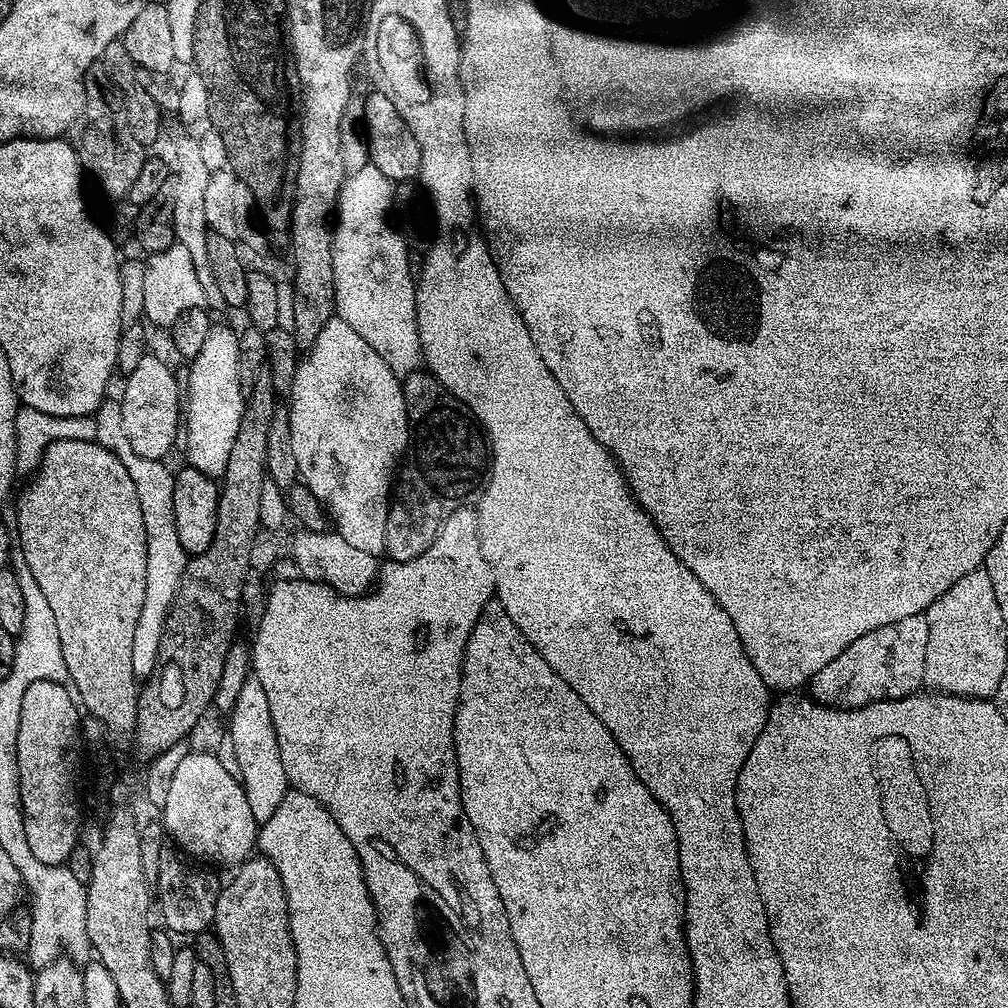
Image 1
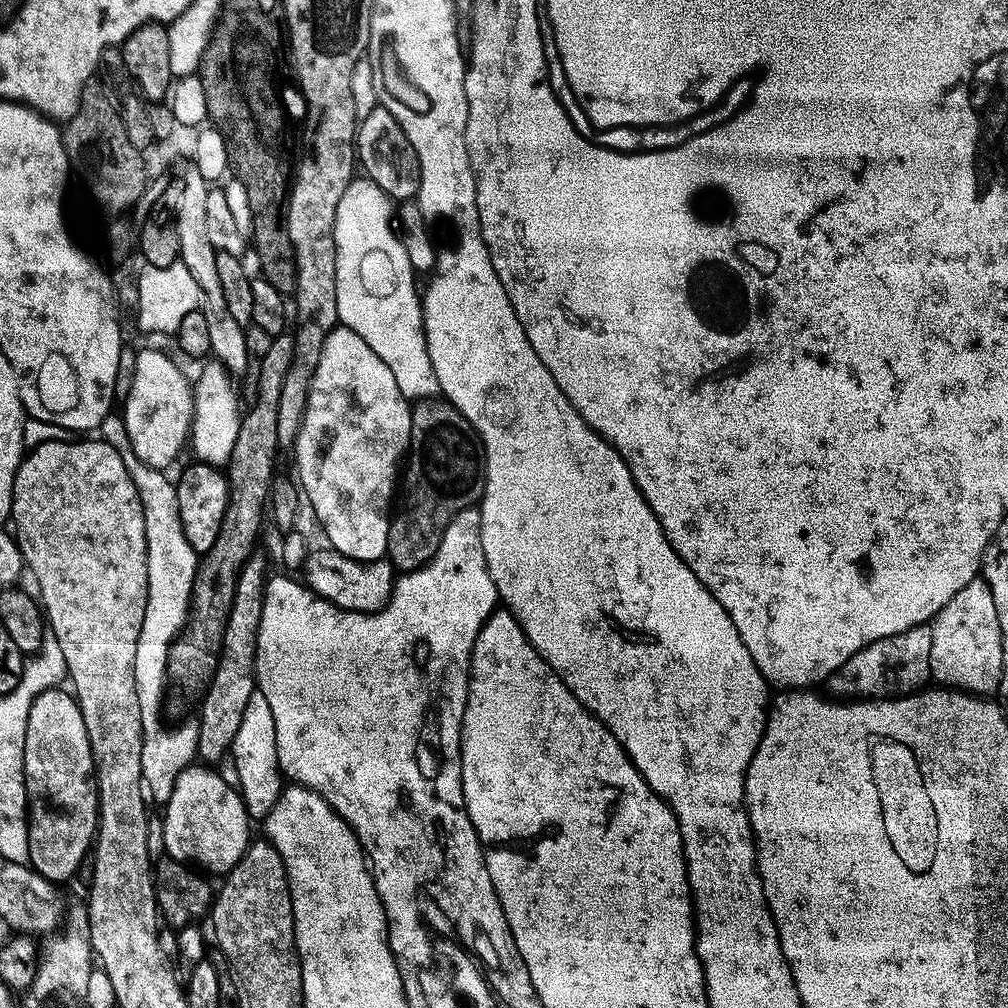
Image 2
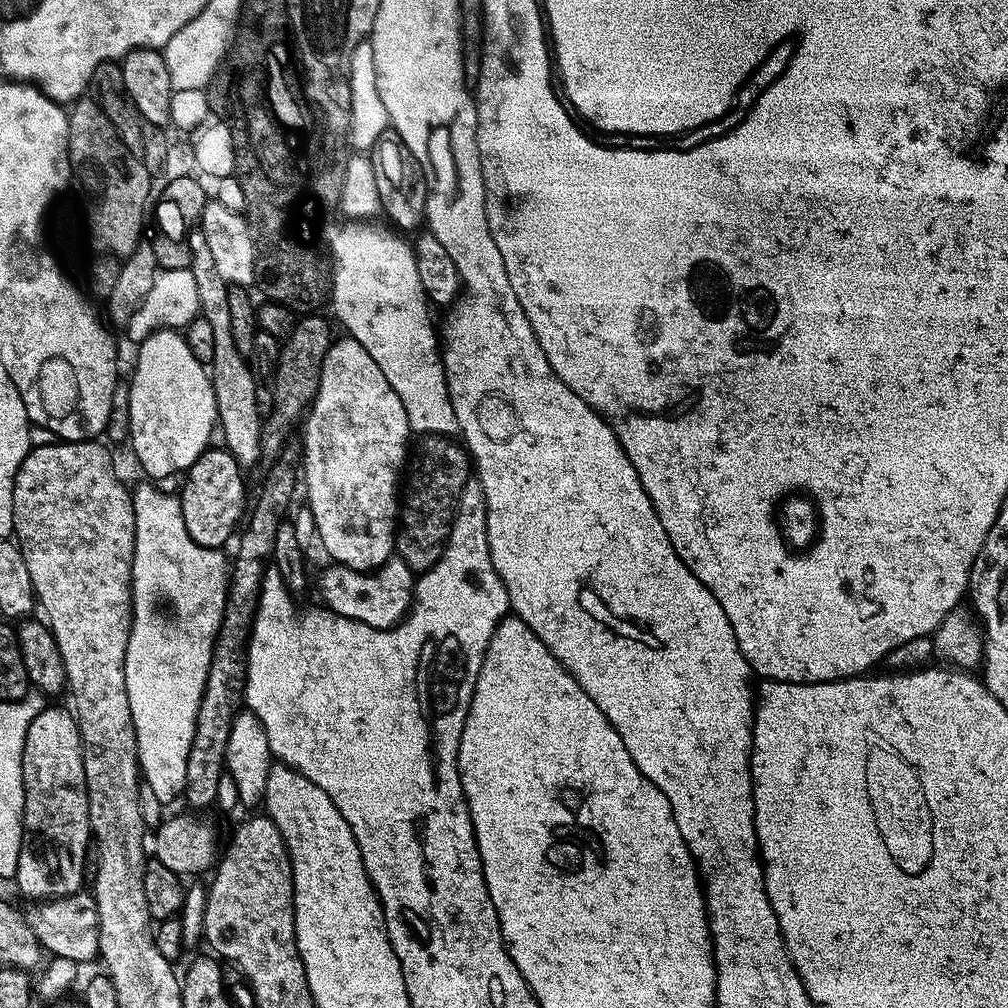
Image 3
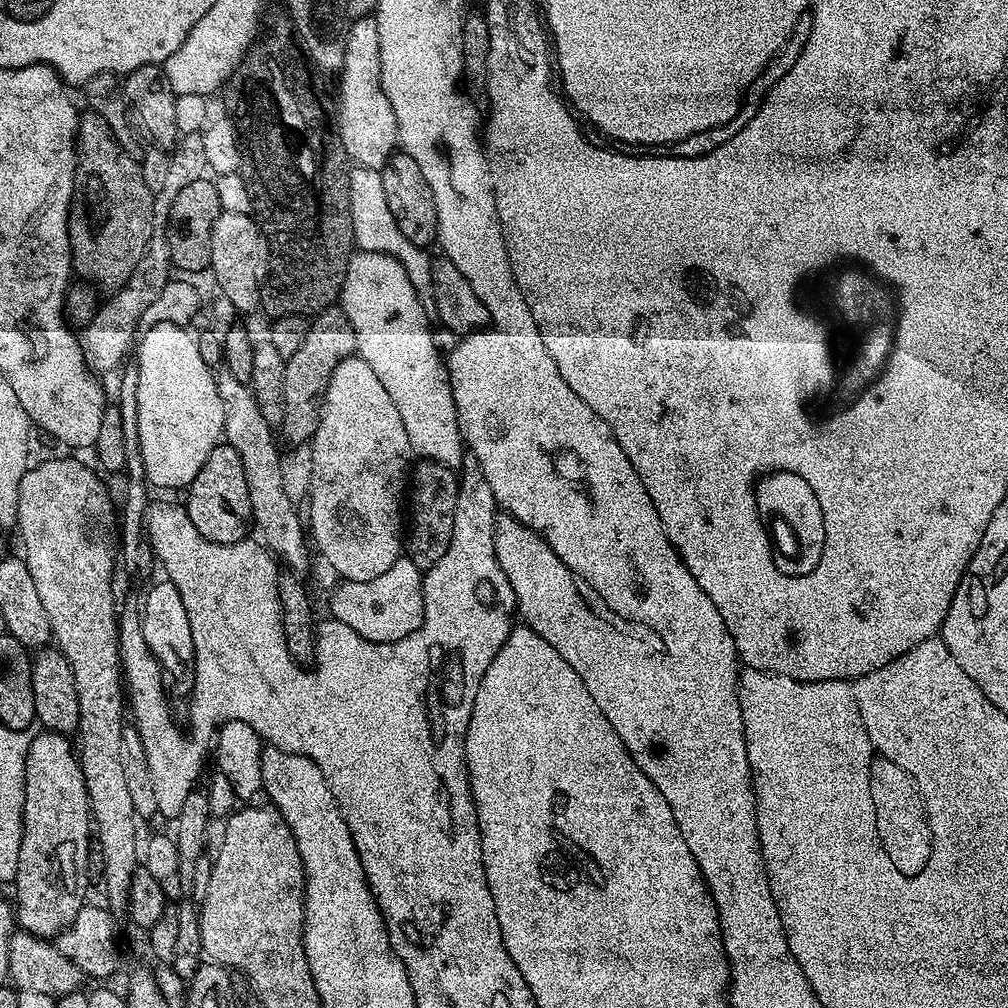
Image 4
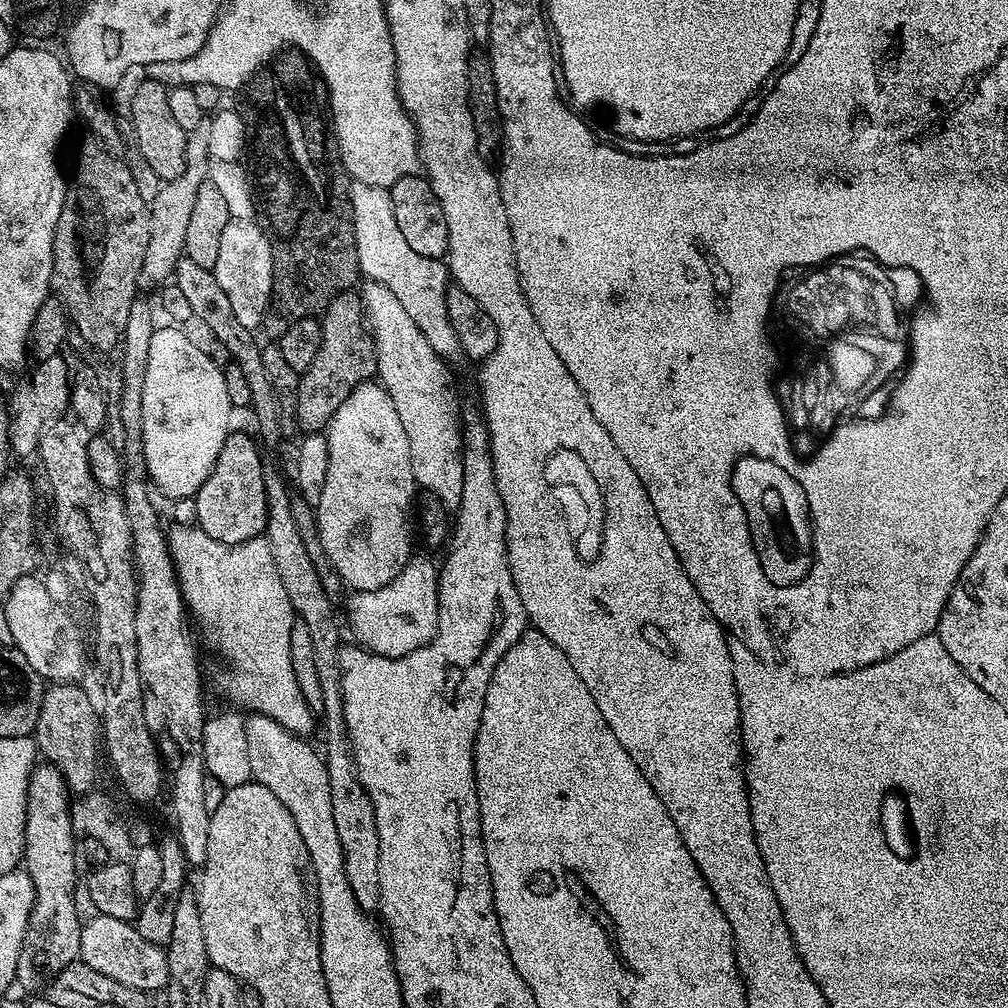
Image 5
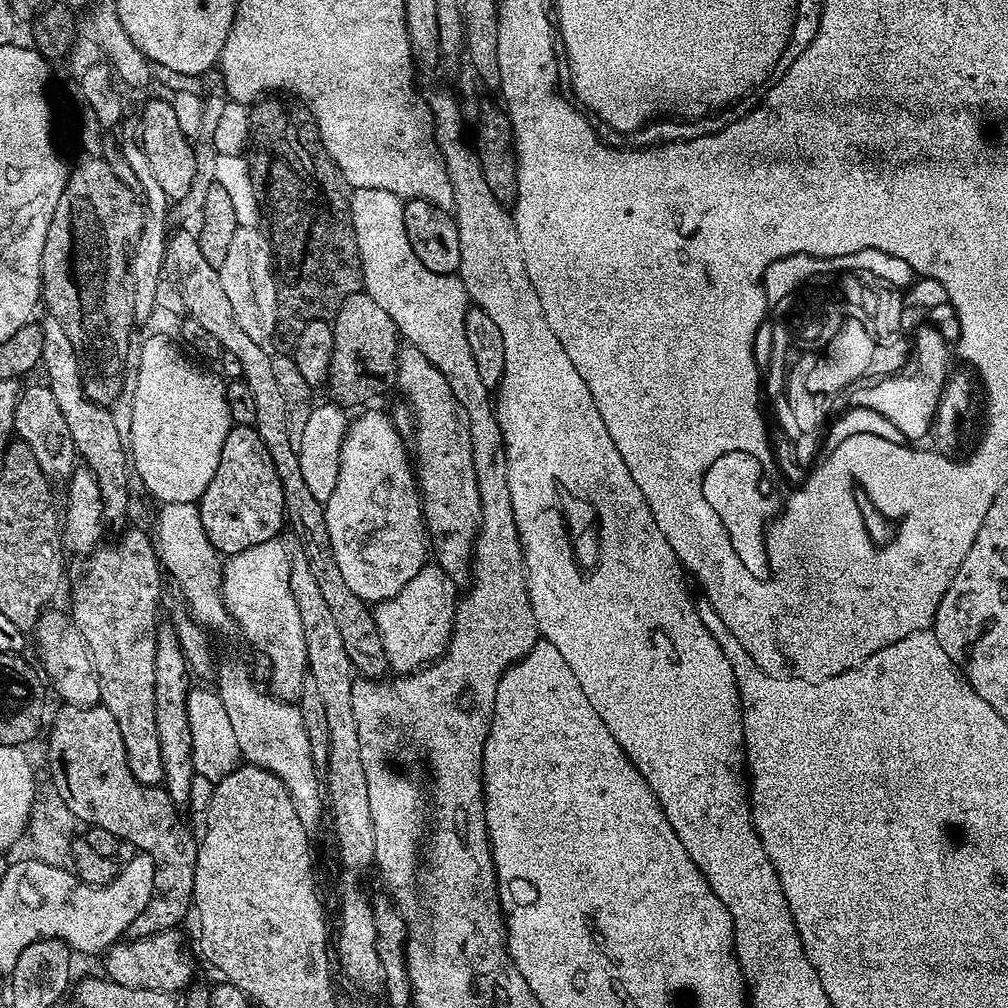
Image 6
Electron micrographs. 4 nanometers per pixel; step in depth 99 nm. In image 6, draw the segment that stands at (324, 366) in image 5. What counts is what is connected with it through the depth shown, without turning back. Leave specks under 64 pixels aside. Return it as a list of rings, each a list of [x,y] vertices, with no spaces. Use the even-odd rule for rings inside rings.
[[[361,290],[350,294],[342,302],[331,321],[333,330],[333,356],[330,362],[326,389],[333,401],[341,406],[364,404],[367,400],[376,400],[388,391],[393,391],[396,383],[396,361],[402,347],[402,337],[396,324]]]

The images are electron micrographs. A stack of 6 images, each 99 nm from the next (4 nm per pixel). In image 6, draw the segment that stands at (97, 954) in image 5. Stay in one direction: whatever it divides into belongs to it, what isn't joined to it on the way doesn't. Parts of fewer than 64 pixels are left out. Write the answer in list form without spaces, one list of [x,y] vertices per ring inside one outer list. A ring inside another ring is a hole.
[[[179,931],[159,932],[141,940],[131,938],[117,942],[108,948],[103,957],[108,967],[107,979],[118,982],[122,986],[141,988],[142,990],[162,990],[179,993],[193,983],[192,956],[184,945]]]

